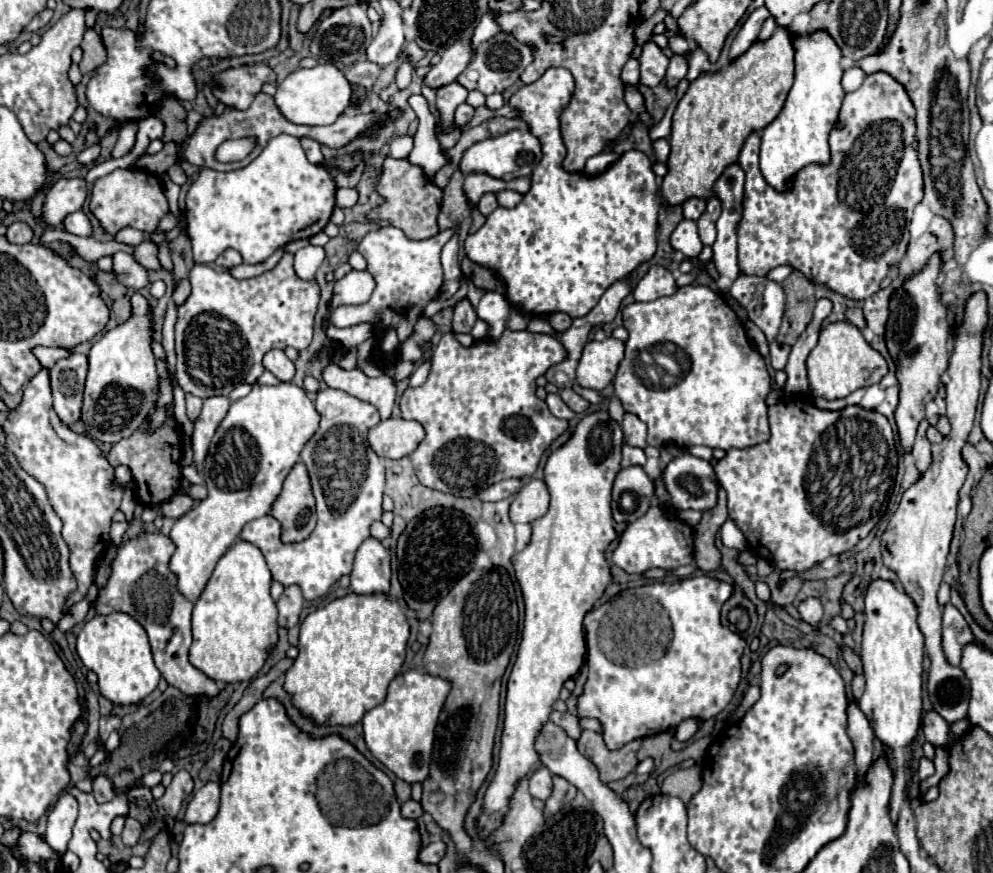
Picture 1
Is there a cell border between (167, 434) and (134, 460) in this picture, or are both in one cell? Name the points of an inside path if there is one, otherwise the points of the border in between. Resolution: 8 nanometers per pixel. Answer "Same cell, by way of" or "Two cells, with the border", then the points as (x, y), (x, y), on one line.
Same cell, by way of (150, 450)

